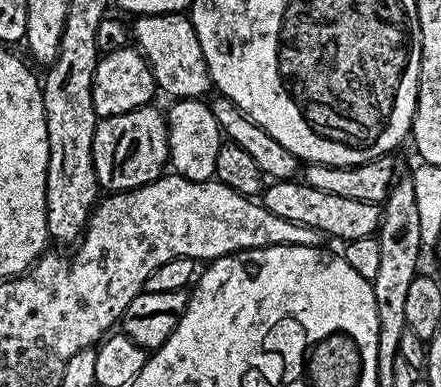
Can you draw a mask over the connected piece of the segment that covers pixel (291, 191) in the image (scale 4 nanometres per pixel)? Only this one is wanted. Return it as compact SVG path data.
M299 179L272 180L261 194L261 204L273 211L273 215L281 215L281 219L289 219L289 223L313 227L328 238L336 237L339 243L372 236L378 230L381 216L378 204L361 199L344 199L342 195L329 195L329 191L317 191Z

